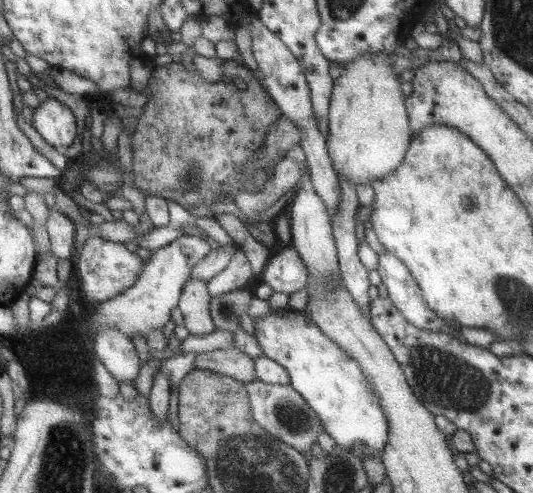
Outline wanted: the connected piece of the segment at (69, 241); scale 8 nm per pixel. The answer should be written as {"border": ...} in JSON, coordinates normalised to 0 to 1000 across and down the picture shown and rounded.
{"border":[[[94,426],[88,469],[96,491],[96,507],[109,523],[135,523],[143,503],[143,456],[118,432]]]}

